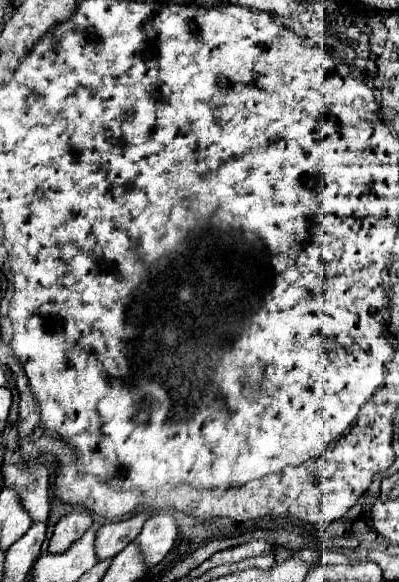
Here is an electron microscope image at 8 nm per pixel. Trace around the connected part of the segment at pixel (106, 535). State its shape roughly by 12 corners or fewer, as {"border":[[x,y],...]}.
{"border":[[140,512],[108,522],[96,532],[100,560],[126,548],[150,518]]}

